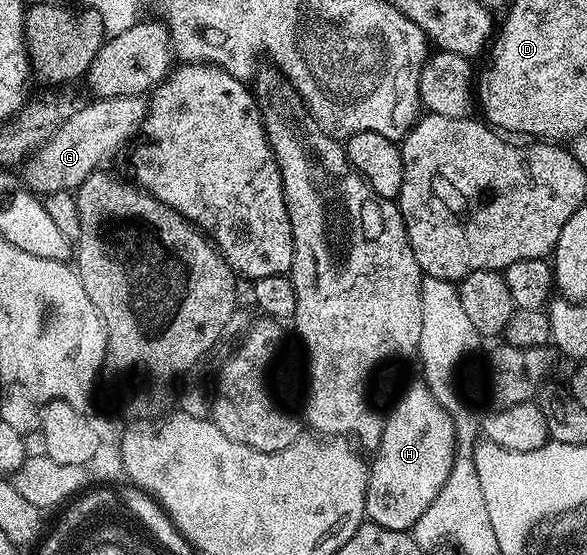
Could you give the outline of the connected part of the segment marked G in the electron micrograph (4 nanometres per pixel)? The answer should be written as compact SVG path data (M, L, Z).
M102 97L89 100L89 105L77 108L59 132L37 149L23 166L22 180L33 193L43 195L54 191L73 191L92 173L99 161L116 153L132 136L137 136L146 116L146 101L138 97Z

